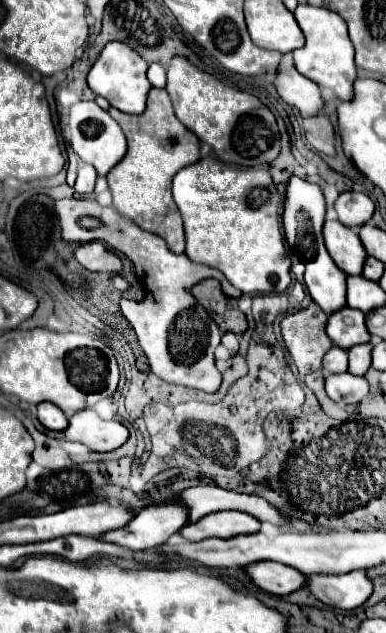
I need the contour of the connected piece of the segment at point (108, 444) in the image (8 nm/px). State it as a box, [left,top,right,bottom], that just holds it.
[63,408,129,452]

